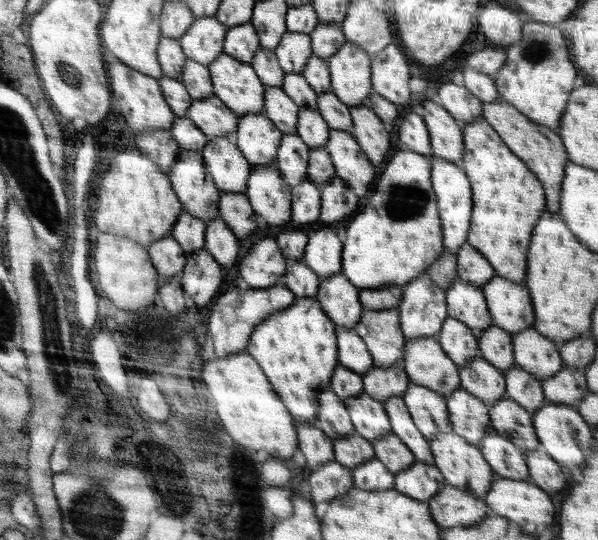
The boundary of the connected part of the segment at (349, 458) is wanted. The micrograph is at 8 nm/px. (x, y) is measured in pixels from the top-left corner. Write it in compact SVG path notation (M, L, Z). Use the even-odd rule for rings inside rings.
M356 432L334 440L333 444L335 461L351 470L359 464L375 458L372 443Z

